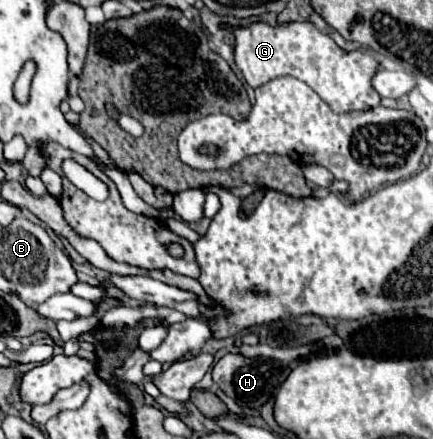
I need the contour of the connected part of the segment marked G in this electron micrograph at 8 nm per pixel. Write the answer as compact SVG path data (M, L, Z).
M253 22L249 26L233 28L233 36L237 42L235 64L251 88L287 74L309 84L337 112L369 110L381 102L381 96L371 84L381 60L371 48L345 52L329 34L323 34L311 22L289 22L277 26L267 22Z

